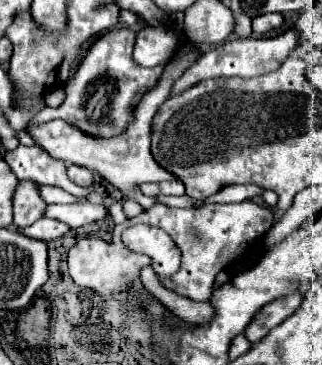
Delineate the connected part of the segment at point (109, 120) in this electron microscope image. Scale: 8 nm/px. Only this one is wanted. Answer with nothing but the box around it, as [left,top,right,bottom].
[28,28,162,134]

